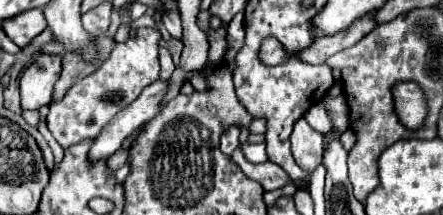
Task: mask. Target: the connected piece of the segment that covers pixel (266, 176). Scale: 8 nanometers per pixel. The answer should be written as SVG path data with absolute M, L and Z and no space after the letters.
M240 145L233 152L232 160L247 177L259 182L265 191L276 190L289 183L294 184L282 168L270 161L259 164L248 162L242 153Z

